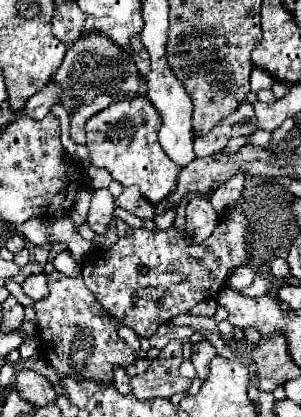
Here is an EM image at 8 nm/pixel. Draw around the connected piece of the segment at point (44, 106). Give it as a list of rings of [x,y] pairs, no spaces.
[[[50,79],[48,85],[44,85],[36,95],[32,95],[32,99],[28,99],[22,113],[32,115],[34,119],[44,119],[46,113],[50,111],[50,107],[58,103],[58,99],[60,99],[60,95],[56,95],[56,83],[52,83],[52,79]]]

